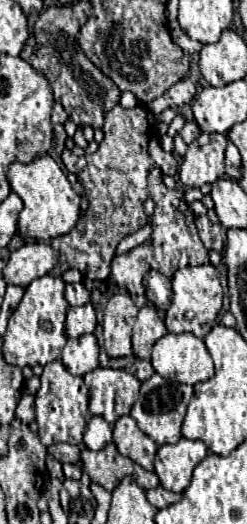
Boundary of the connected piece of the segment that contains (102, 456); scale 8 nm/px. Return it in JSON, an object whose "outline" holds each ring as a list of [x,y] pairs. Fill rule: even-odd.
{"outline":[[[109,443],[101,451],[83,449],[81,451],[81,461],[83,461],[85,471],[91,477],[91,481],[99,483],[107,491],[113,491],[125,475],[133,475],[135,481],[141,483],[141,487],[145,491],[149,487],[153,489],[153,487],[159,485],[159,477],[153,471],[151,473],[143,471],[135,461],[131,461],[129,457],[119,455],[119,451],[113,443]],[[143,483],[147,483],[147,485],[143,485]]]}

